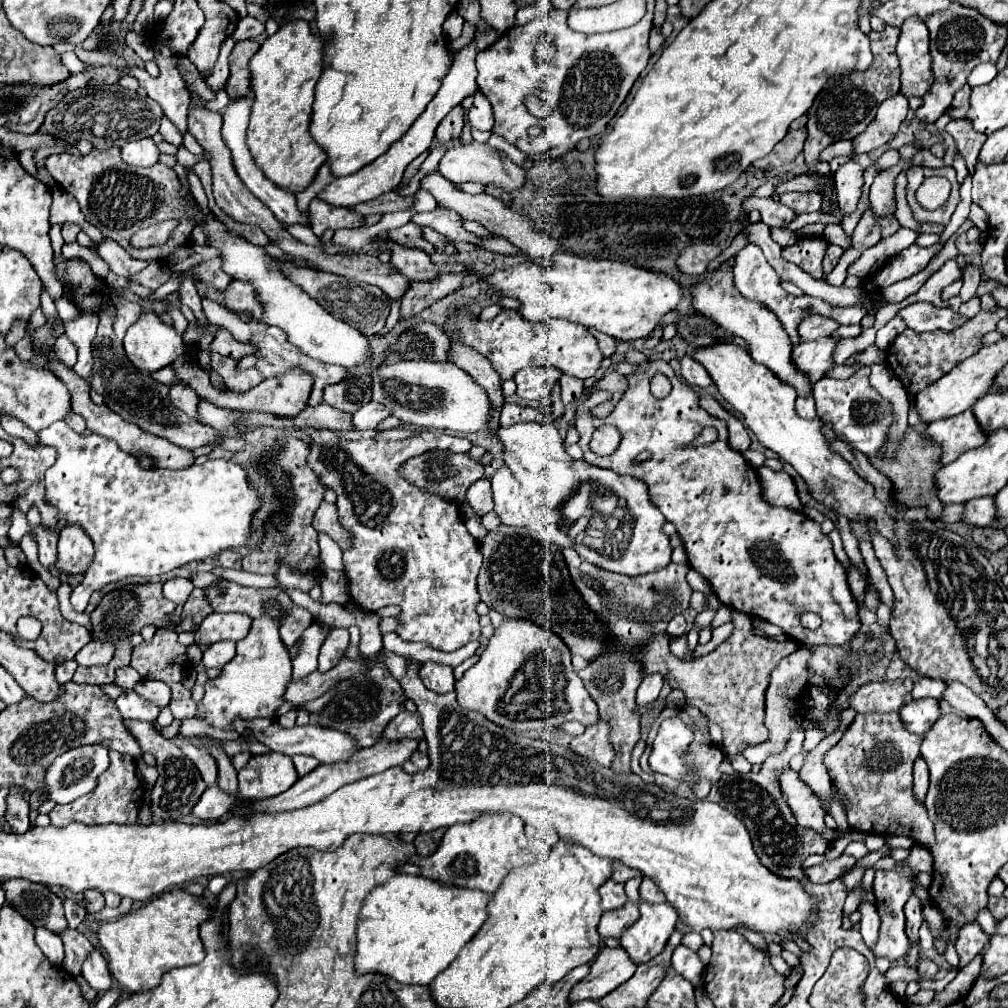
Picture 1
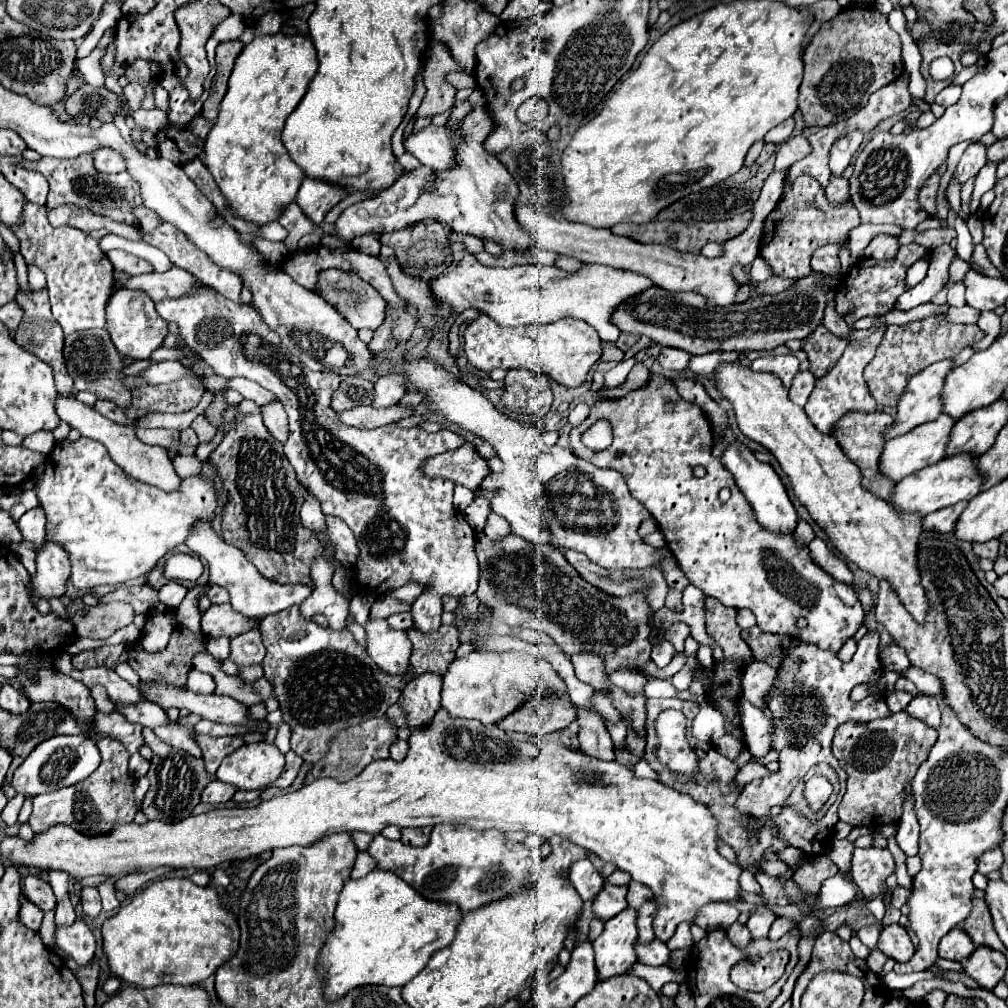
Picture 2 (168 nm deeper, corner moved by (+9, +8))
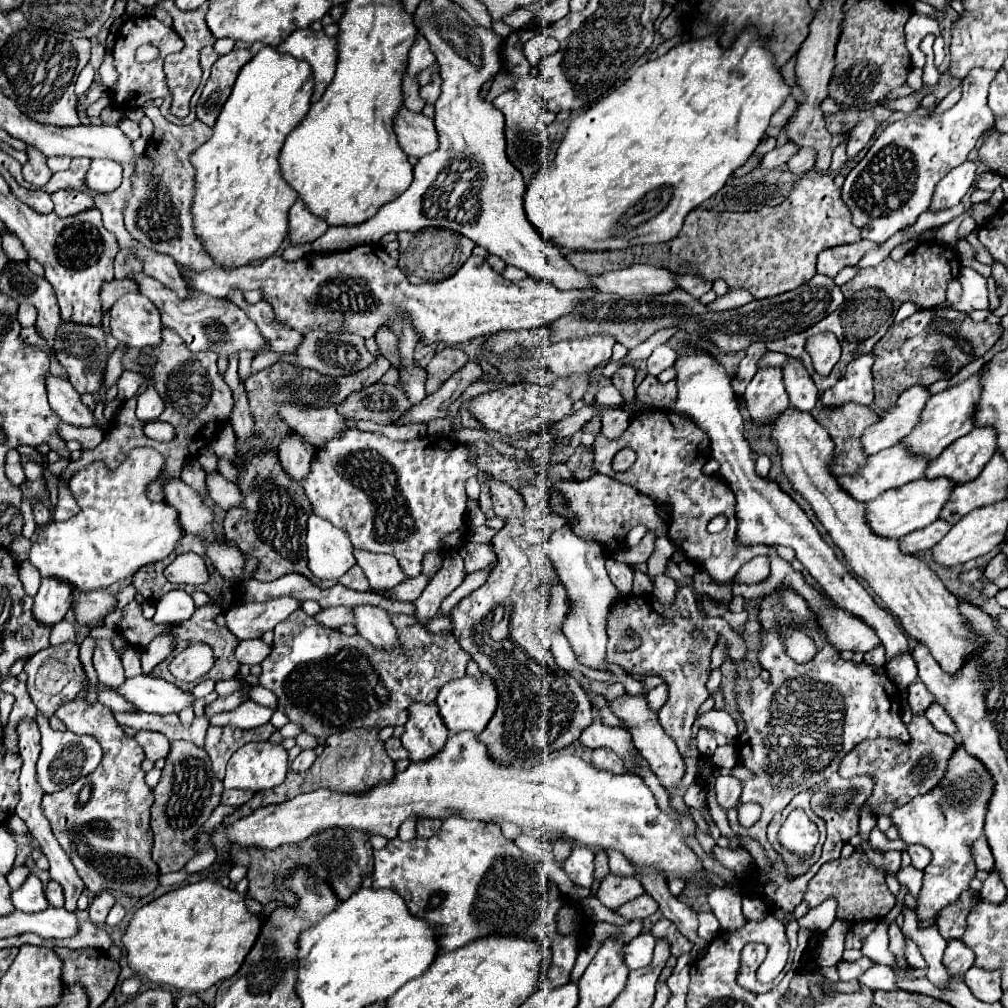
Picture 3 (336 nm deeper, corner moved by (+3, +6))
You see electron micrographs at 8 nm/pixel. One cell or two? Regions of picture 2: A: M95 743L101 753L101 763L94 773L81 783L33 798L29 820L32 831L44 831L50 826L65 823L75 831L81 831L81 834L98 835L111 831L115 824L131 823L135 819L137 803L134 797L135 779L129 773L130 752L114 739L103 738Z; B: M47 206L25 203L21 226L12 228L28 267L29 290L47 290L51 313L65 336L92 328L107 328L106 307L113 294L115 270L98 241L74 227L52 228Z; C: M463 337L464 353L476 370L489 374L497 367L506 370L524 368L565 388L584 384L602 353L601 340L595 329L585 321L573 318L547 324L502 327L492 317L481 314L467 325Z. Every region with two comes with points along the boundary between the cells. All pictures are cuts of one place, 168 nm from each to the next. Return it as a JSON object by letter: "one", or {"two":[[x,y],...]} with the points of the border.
{"A":"one","B":{"two":[[28,265],[35,264],[42,271],[45,277],[46,289]]},"C":"one"}

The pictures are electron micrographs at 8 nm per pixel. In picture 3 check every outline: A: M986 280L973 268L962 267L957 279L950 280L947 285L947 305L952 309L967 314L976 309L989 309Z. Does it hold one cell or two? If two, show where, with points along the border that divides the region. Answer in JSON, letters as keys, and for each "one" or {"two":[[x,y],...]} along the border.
{"A":{"two":[[957,278],[961,287],[961,294],[956,302],[951,302],[948,305]]}}

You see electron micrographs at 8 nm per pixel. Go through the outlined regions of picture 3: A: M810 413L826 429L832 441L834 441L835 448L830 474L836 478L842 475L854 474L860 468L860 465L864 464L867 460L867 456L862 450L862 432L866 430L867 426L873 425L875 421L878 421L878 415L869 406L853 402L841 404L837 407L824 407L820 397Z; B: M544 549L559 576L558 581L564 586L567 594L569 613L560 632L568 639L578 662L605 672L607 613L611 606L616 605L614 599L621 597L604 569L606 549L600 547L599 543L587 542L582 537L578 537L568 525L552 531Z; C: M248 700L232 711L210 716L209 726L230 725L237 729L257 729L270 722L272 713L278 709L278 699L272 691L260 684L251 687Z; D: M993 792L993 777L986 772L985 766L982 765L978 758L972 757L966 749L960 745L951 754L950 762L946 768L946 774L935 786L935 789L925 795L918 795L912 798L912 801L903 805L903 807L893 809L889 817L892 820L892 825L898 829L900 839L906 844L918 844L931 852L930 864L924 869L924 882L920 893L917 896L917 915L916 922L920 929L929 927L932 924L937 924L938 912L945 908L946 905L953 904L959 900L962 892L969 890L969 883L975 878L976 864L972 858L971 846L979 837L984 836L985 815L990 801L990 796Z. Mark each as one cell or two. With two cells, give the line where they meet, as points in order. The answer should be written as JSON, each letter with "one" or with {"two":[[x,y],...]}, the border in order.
{"A":"one","B":"one","C":{"two":[[248,699],[268,706],[273,711]]},"D":"one"}

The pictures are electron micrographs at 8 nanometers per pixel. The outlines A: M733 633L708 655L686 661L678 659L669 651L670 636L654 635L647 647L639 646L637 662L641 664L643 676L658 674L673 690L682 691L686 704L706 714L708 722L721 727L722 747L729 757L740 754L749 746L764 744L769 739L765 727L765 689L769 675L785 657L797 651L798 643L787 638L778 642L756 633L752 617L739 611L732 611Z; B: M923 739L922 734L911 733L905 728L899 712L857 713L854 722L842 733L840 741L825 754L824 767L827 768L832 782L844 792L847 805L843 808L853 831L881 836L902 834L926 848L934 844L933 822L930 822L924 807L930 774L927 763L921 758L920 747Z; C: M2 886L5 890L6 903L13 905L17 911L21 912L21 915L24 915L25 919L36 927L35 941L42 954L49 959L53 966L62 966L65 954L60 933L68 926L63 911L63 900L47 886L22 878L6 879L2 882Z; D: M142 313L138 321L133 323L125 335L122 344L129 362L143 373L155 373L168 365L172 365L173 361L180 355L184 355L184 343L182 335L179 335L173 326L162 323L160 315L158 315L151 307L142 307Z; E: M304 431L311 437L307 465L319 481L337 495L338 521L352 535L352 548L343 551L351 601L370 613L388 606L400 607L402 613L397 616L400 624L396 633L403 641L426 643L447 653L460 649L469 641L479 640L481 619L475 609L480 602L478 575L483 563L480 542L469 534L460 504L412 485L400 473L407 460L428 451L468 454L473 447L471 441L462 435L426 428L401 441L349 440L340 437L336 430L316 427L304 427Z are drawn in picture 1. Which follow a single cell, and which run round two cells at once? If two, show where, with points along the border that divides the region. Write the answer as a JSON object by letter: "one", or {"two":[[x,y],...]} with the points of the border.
{"A":"one","B":{"two":[[920,758],[913,764],[912,794],[918,802],[923,804]]},"C":{"two":[[36,928],[45,926],[59,934]]},"D":"one","E":"one"}

